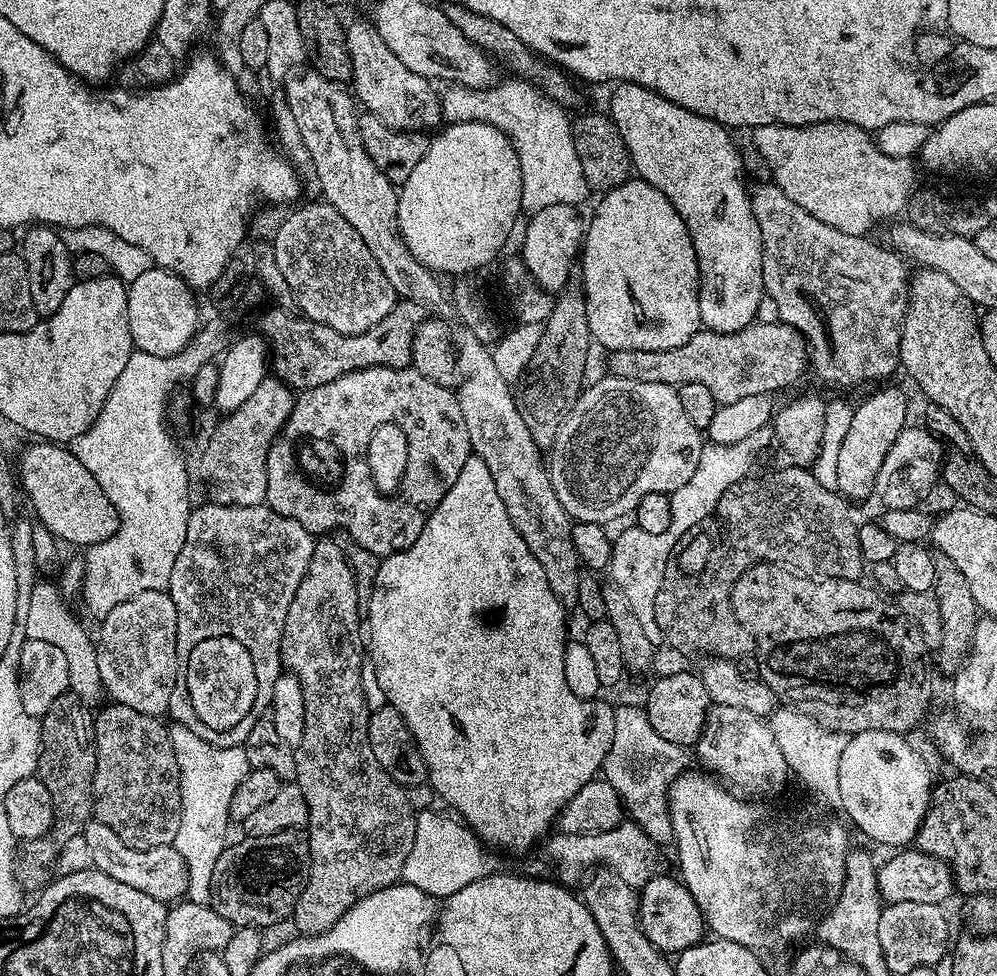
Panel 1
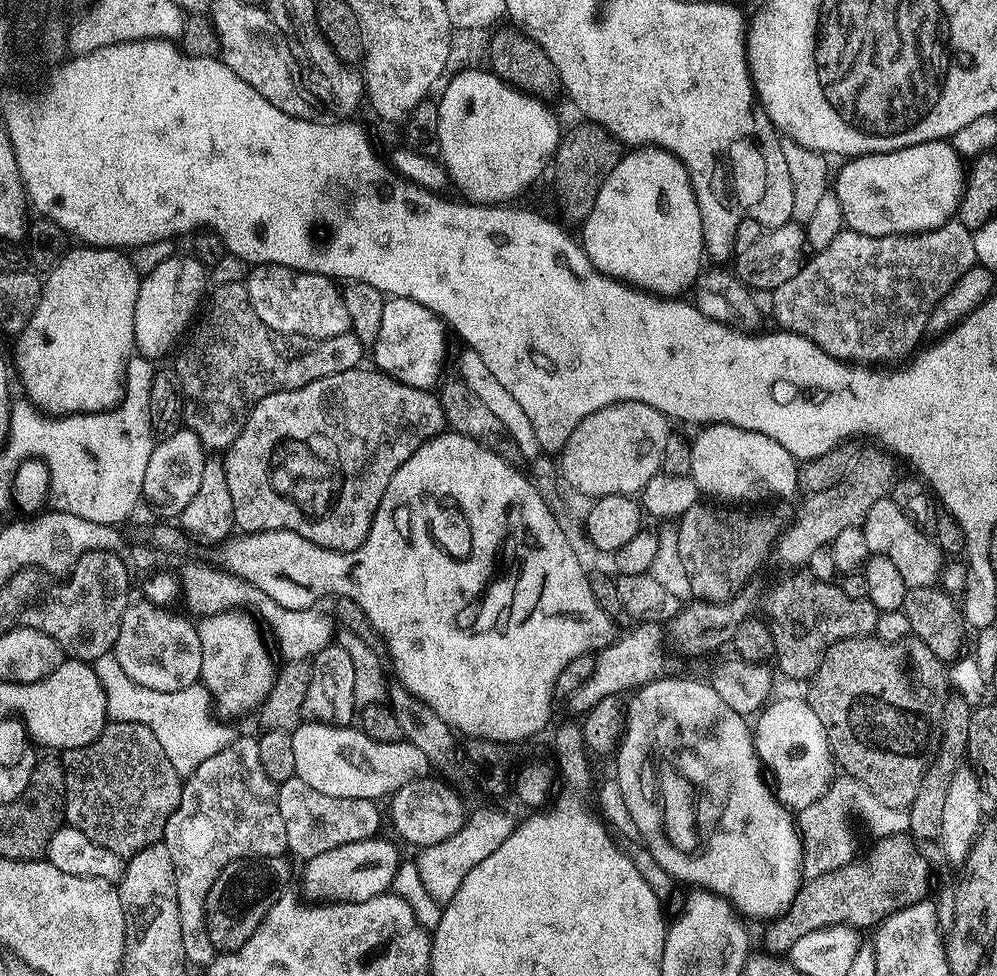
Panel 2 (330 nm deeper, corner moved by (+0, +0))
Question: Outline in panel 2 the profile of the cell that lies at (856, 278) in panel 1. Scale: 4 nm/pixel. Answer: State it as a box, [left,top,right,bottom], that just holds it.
[771,218,978,366]

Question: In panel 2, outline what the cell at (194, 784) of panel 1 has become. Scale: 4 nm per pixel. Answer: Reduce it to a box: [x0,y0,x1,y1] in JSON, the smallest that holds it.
[94,651,237,778]

